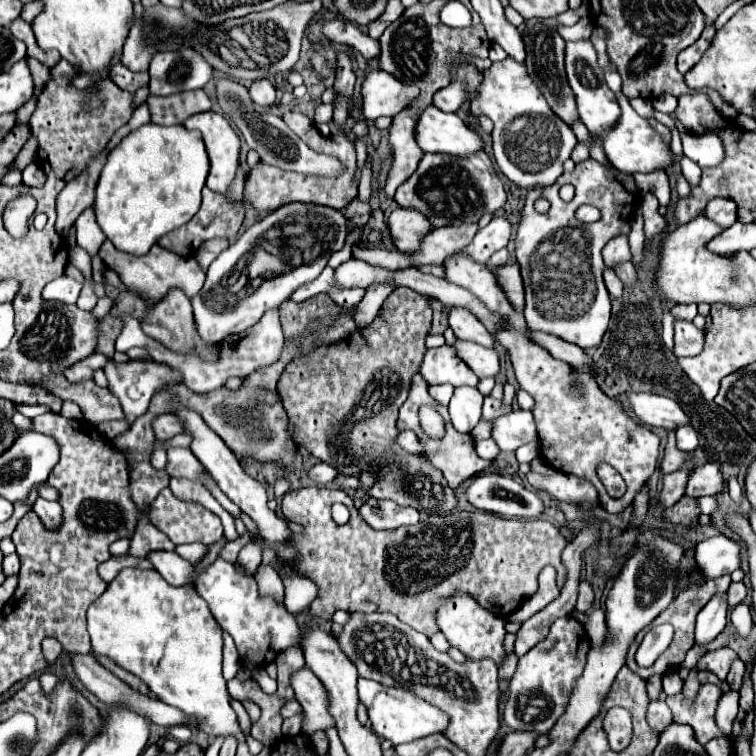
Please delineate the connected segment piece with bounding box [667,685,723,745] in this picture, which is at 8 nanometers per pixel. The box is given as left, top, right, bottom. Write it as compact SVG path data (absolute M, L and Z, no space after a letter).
M701 685L693 705L683 703L683 693L667 697L667 705L673 713L673 721L691 725L695 731L695 739L705 745L709 739L721 735L715 725L715 709L721 695L723 691L719 685Z

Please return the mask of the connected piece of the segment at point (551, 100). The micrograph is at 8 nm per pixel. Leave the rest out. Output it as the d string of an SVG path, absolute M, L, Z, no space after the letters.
M527 23L527 29L523 31L525 49L527 49L525 67L527 67L529 77L541 89L541 93L547 99L549 107L553 109L553 113L559 119L563 119L567 125L573 125L575 121L579 121L579 113L577 113L577 107L575 107L575 95L573 95L573 91L571 91L571 87L567 83L565 63L563 63L565 41L557 33L557 25L559 23Z

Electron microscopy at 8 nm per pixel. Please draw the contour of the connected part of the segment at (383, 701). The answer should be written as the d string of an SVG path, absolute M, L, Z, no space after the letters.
M359 677L357 687L359 687L359 699L367 705L369 719L373 721L373 731L383 739L393 741L393 745L409 743L409 741L415 741L415 739L421 739L433 733L445 733L449 725L447 713L439 711L435 705L413 695L411 691L397 689L397 687L385 687L385 685L379 685L377 681L363 679L363 677Z

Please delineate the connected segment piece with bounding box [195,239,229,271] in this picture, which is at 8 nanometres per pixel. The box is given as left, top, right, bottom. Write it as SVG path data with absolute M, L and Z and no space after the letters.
M211 239L211 241L203 243L203 245L199 247L199 251L195 253L195 259L197 259L199 267L201 267L203 271L207 271L209 265L211 265L211 263L219 257L219 253L225 251L227 247L229 247L229 243L227 243L225 239Z

